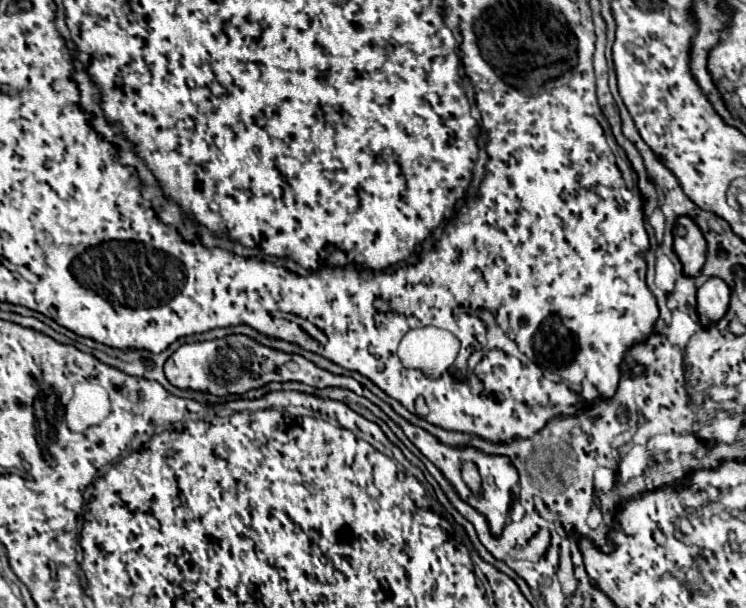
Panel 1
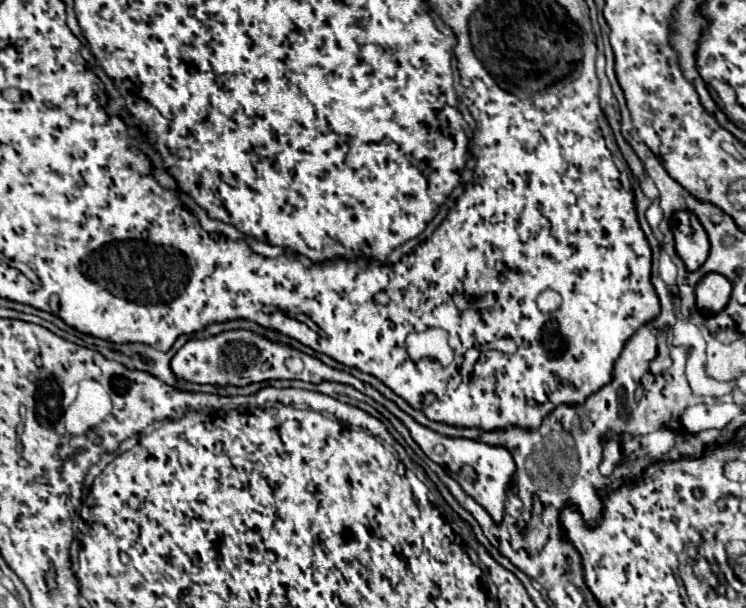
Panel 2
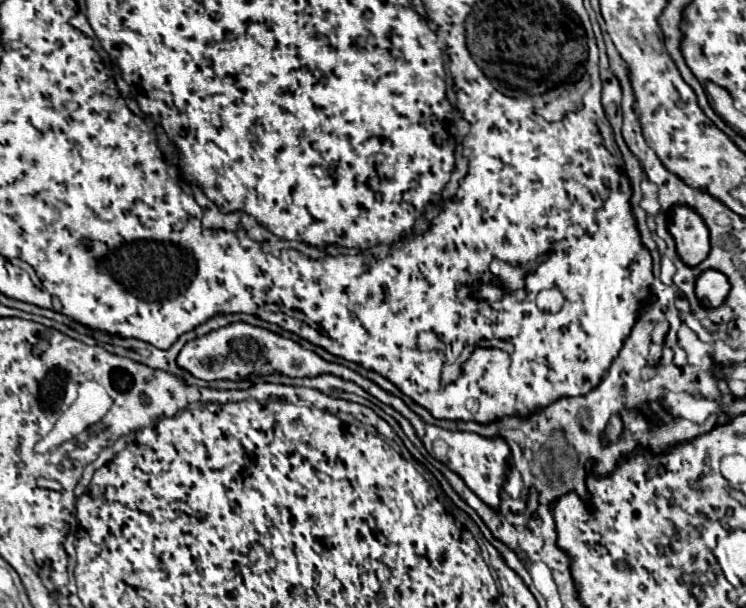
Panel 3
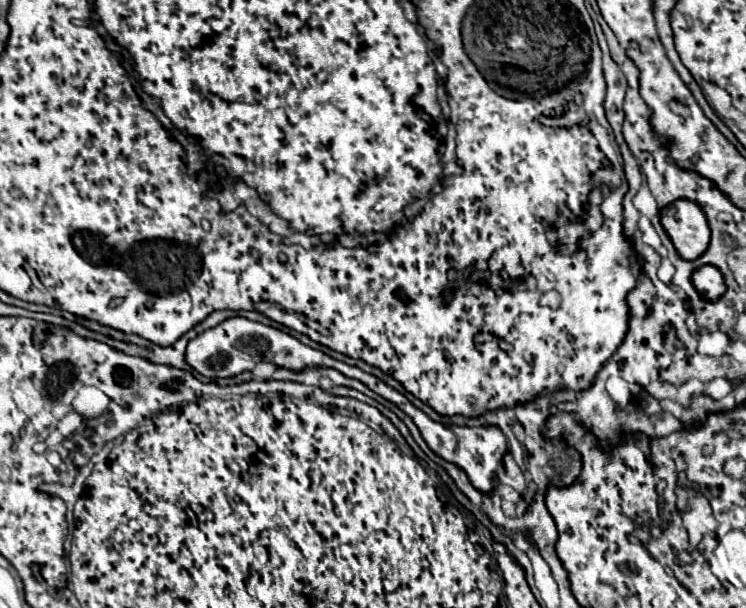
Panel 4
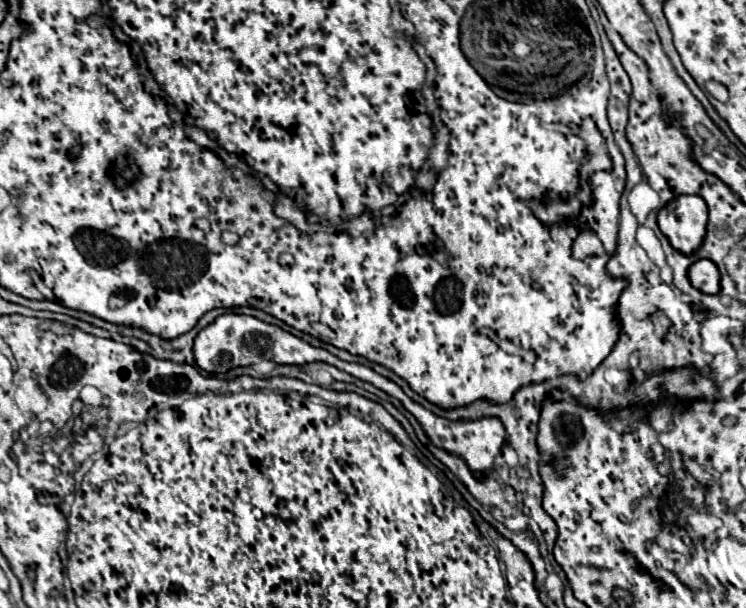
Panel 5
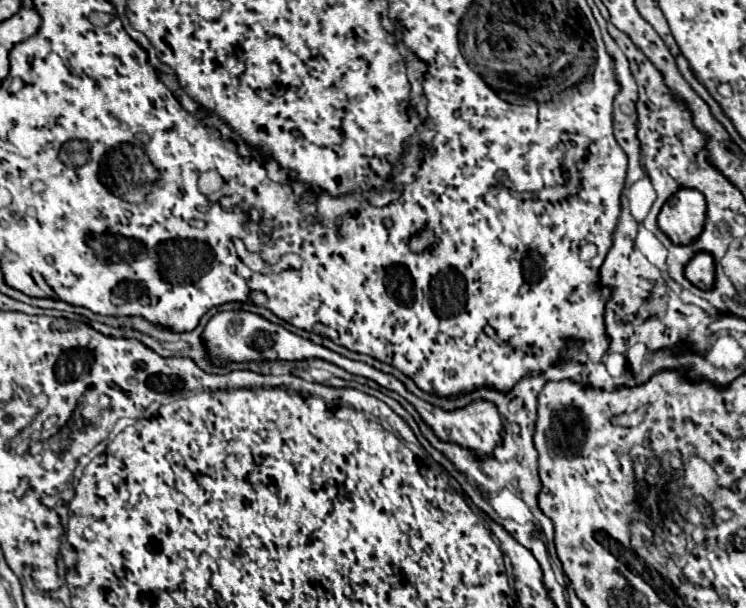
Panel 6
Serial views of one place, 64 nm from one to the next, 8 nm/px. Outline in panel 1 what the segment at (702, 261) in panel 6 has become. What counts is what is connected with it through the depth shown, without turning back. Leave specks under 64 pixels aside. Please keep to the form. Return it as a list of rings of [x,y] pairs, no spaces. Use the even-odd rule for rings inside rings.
[[[708,278],[700,288],[698,288],[698,316],[704,326],[720,320],[730,302],[730,288],[724,284],[720,278]]]

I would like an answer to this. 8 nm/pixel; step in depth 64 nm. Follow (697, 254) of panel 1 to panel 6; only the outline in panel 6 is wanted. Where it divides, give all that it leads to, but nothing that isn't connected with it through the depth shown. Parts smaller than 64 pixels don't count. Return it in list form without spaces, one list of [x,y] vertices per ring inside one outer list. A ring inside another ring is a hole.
[[[678,188],[658,214],[660,230],[674,244],[690,244],[704,226],[706,200],[696,188]]]

